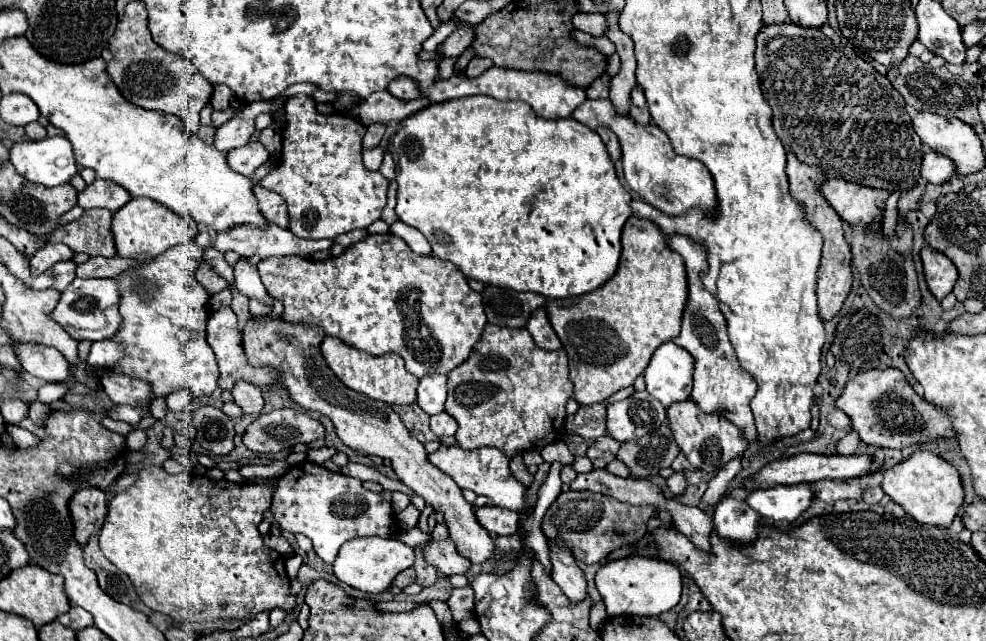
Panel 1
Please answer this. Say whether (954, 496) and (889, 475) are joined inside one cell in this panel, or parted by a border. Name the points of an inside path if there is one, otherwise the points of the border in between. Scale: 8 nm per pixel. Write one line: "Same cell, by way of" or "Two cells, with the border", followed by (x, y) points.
Same cell, by way of (926, 481)

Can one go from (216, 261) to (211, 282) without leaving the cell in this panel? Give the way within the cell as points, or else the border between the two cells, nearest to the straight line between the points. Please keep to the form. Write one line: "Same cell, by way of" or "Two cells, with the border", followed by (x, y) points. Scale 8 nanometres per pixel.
Two cells, with the border (200, 266), (205, 265), (209, 267), (209, 269), (214, 270), (214, 272), (216, 272), (218, 276), (221, 276), (229, 285)

